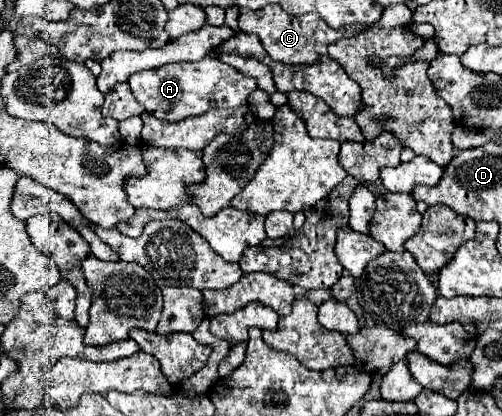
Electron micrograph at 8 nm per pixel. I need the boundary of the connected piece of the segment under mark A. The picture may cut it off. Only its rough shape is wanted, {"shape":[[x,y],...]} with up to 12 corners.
{"shape":[[219,62],[129,78],[145,110],[177,122],[247,104],[251,78]]}

